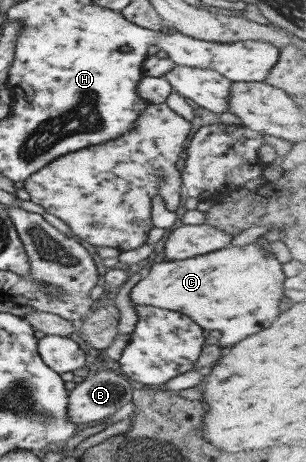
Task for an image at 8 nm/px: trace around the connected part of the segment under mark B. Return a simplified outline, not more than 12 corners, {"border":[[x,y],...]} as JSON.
{"border":[[107,367],[69,391],[77,425],[110,418],[131,402],[131,381]]}

